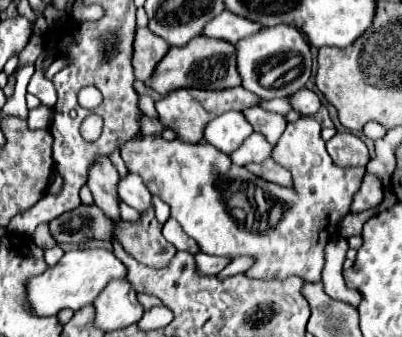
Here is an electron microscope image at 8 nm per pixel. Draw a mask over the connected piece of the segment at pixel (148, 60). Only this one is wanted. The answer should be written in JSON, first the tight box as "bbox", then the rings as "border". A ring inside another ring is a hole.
{"bbox":[133,29,169,81],"border":[[[137,29],[135,43],[133,43],[133,69],[135,77],[139,81],[149,81],[153,77],[153,71],[157,67],[157,61],[165,57],[165,51],[169,51],[169,45],[153,35],[149,29]]]}

